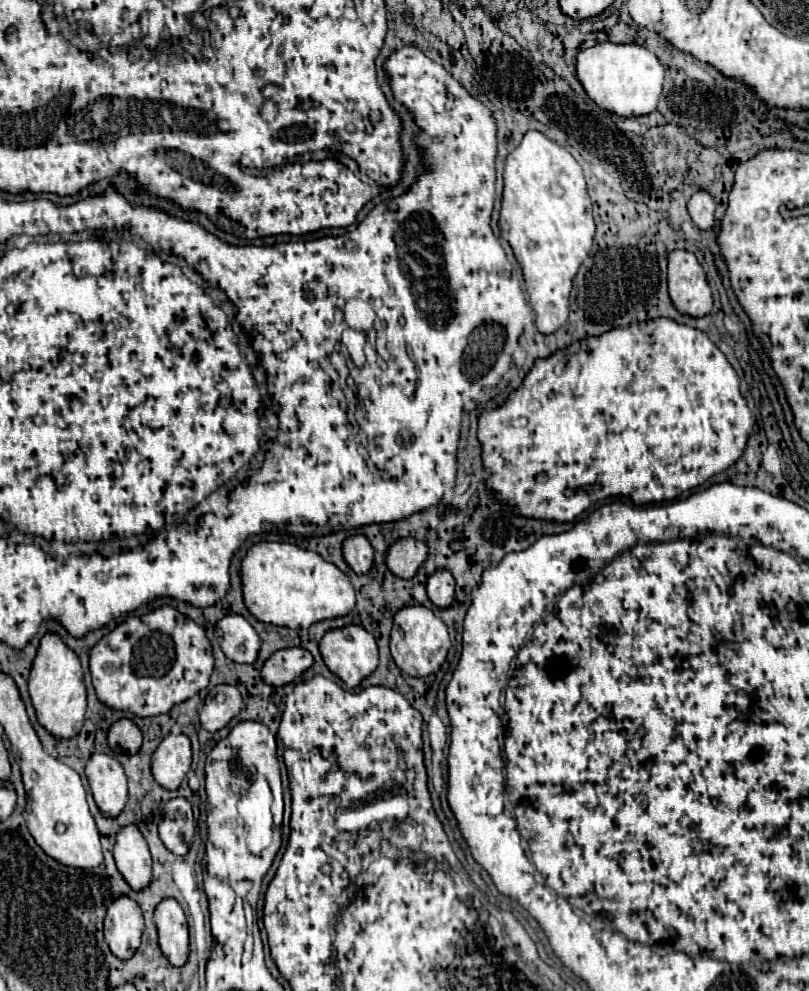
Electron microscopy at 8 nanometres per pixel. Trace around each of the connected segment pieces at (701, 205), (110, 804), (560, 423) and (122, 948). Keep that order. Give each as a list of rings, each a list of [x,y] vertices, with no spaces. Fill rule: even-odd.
[[[697,192],[687,203],[688,212],[697,228],[708,231],[712,230],[715,222],[715,202],[707,192]]]
[[[93,754],[85,768],[91,794],[107,818],[117,818],[127,804],[127,778],[123,766],[111,756]]]
[[[657,318],[655,332],[649,328],[639,330],[637,324],[633,324],[627,330],[613,328],[611,332],[607,332],[603,336],[581,340],[577,346],[571,346],[563,352],[557,352],[551,358],[537,360],[535,366],[531,368],[531,372],[525,376],[523,386],[507,398],[505,406],[491,410],[491,412],[483,412],[483,416],[479,420],[479,442],[483,448],[483,464],[487,470],[491,470],[487,486],[491,490],[495,490],[499,500],[517,504],[515,506],[517,514],[527,516],[527,518],[573,522],[595,500],[601,500],[607,496],[621,494],[621,496],[631,498],[635,504],[675,500],[685,490],[691,490],[691,488],[703,484],[713,474],[719,474],[719,472],[727,470],[731,464],[735,464],[747,446],[747,438],[749,438],[751,428],[753,428],[753,414],[747,408],[747,402],[739,392],[739,378],[737,378],[735,370],[731,368],[731,364],[727,362],[725,354],[701,330],[671,322],[667,318]]]
[[[129,896],[117,898],[107,910],[103,934],[107,946],[119,960],[131,958],[137,952],[143,934],[143,914],[137,902]]]

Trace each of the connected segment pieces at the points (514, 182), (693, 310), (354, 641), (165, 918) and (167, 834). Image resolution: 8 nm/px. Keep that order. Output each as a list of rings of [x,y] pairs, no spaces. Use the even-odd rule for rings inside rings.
[[[537,130],[527,132],[521,144],[507,156],[503,178],[505,178],[505,190],[501,202],[503,204],[501,222],[509,226],[507,242],[511,244],[513,254],[523,268],[529,302],[535,310],[535,324],[541,334],[553,334],[567,322],[569,292],[573,286],[573,278],[593,244],[595,222],[591,214],[591,200],[585,188],[585,178],[575,158],[565,148],[561,148],[559,144],[555,144]]]
[[[687,250],[669,254],[669,298],[685,316],[705,316],[713,308],[711,288],[697,258]]]
[[[363,626],[331,630],[319,644],[325,666],[339,676],[349,688],[359,686],[379,664],[377,642]]]
[[[165,898],[155,908],[155,924],[165,958],[173,966],[183,966],[189,956],[189,932],[181,904],[173,898]]]
[[[173,798],[163,808],[159,822],[159,838],[167,850],[177,856],[185,856],[193,844],[195,822],[191,804],[185,798]]]

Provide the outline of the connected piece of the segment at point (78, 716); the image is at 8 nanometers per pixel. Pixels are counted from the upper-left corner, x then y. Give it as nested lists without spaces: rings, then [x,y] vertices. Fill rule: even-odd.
[[[55,632],[41,638],[37,658],[29,676],[29,694],[39,724],[55,738],[73,738],[81,732],[87,710],[87,694],[83,684],[83,668],[73,650],[69,650]]]

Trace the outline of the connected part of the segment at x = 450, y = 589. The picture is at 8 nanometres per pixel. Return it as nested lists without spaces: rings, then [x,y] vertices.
[[[439,570],[427,580],[427,596],[437,608],[449,608],[455,600],[455,578],[447,570]]]

